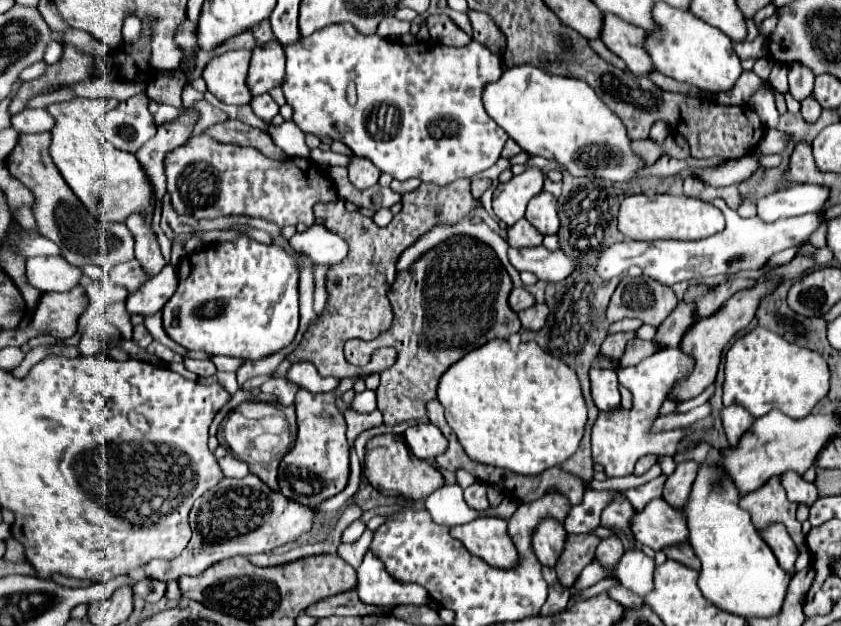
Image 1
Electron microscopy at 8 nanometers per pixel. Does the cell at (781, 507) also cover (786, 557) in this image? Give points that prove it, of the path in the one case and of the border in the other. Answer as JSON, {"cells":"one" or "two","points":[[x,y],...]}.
{"cells":"two","points":[[759,532],[771,524],[784,524],[799,552]]}

